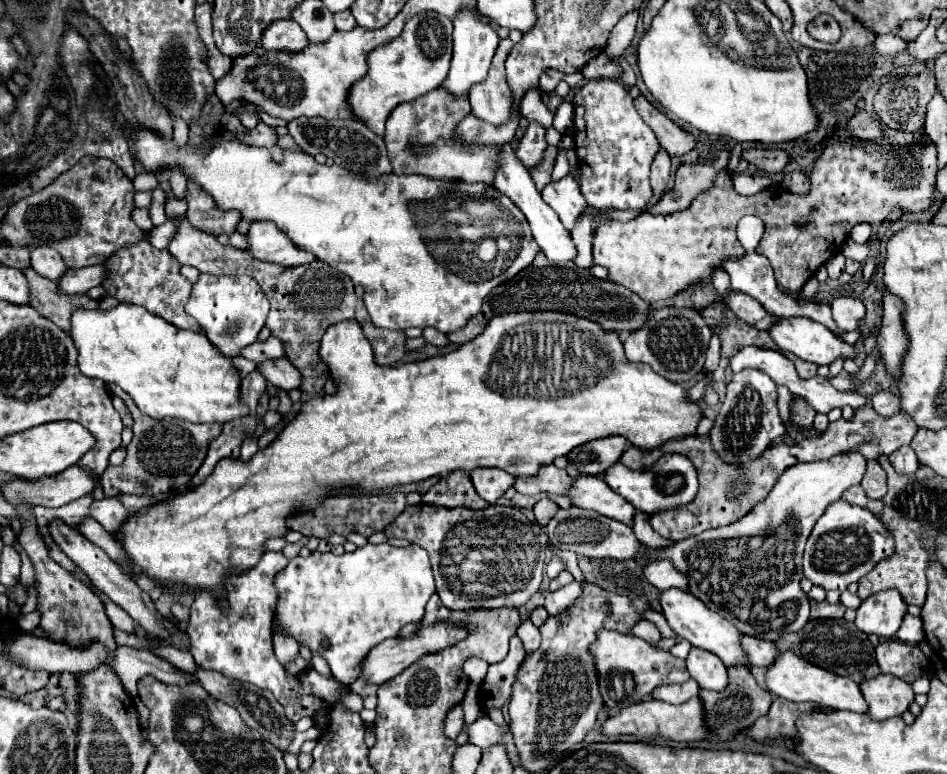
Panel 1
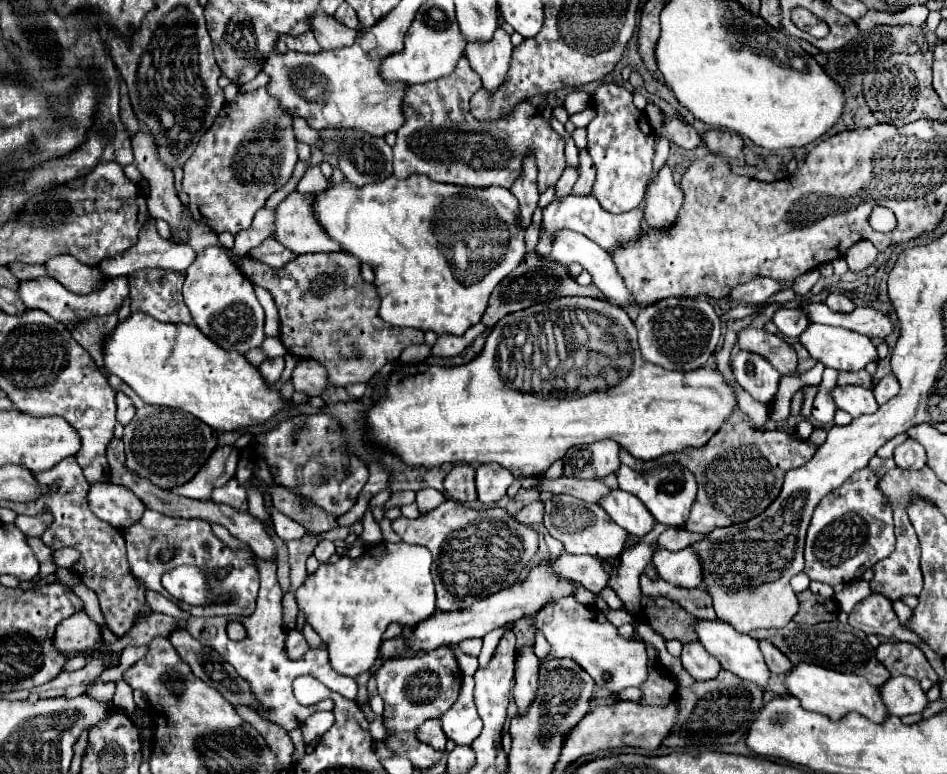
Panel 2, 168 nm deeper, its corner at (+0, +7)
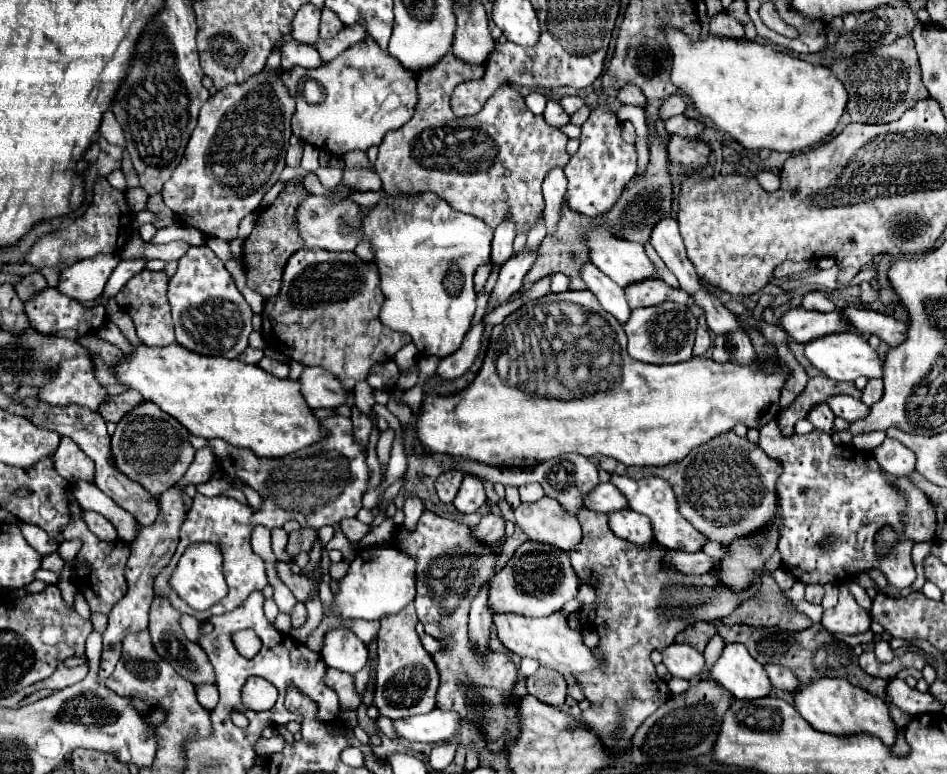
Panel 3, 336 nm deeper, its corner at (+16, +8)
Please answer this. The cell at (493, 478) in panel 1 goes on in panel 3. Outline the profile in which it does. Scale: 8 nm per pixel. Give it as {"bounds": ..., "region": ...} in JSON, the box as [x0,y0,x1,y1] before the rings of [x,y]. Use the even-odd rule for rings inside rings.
{"bounds":[454,475,486,513],"region":[[[466,475],[462,481],[462,487],[454,499],[454,507],[460,513],[476,513],[484,505],[484,501],[486,501],[486,493],[484,493],[482,481],[472,475]]]}

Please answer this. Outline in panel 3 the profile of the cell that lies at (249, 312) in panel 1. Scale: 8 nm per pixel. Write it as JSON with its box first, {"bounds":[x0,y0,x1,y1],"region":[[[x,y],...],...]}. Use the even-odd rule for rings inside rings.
{"bounds":[168,247,254,359],"region":[[[192,247],[178,261],[178,271],[168,283],[168,303],[176,329],[176,343],[184,349],[200,355],[238,359],[238,355],[248,347],[254,313],[236,289],[232,275],[210,247]],[[206,337],[214,337],[214,341],[206,341]]]}

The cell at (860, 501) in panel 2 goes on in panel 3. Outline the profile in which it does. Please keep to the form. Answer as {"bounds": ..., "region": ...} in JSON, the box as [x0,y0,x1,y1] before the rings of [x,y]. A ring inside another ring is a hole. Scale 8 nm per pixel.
{"bounds":[758,421,916,591],"region":[[[770,421],[768,425],[764,425],[764,429],[760,429],[758,445],[770,459],[776,459],[782,465],[782,475],[776,483],[778,501],[782,507],[778,549],[784,565],[798,581],[826,585],[834,581],[844,581],[868,569],[878,569],[884,573],[886,581],[898,591],[914,583],[916,571],[910,557],[912,541],[904,537],[902,525],[902,509],[906,505],[906,495],[890,485],[890,481],[880,473],[880,465],[876,463],[876,459],[868,457],[870,453],[860,451],[854,445],[836,445],[828,433],[818,429],[808,435],[782,437],[776,421]],[[882,527],[892,527],[900,539],[894,547],[894,553],[888,553],[884,557],[880,557],[876,549],[876,533]]]}

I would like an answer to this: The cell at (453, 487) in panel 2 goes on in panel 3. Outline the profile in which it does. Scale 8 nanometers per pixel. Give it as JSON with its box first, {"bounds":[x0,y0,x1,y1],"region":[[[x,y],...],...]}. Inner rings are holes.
{"bounds":[436,469,464,503],"region":[[[452,469],[452,471],[444,471],[438,479],[436,479],[436,493],[440,497],[442,503],[452,503],[458,489],[460,489],[460,483],[464,479],[464,473],[458,471],[458,469]]]}

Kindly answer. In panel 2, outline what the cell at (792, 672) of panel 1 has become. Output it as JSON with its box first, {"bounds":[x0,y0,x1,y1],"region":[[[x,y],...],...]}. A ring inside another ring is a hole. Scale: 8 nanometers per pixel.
{"bounds":[784,662,886,722],"region":[[[798,662],[794,668],[786,674],[784,686],[788,694],[796,696],[806,710],[812,712],[822,712],[830,718],[842,718],[846,712],[860,712],[862,716],[870,718],[872,722],[884,722],[886,718],[886,708],[880,700],[878,688],[870,686],[866,678],[860,678],[856,674],[840,674],[836,670],[828,670],[822,666],[816,666],[814,662]]]}

